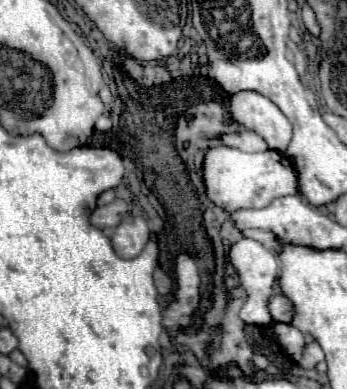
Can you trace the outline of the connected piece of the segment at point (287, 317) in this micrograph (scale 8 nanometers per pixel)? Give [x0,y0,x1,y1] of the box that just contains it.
[268,294,292,322]

